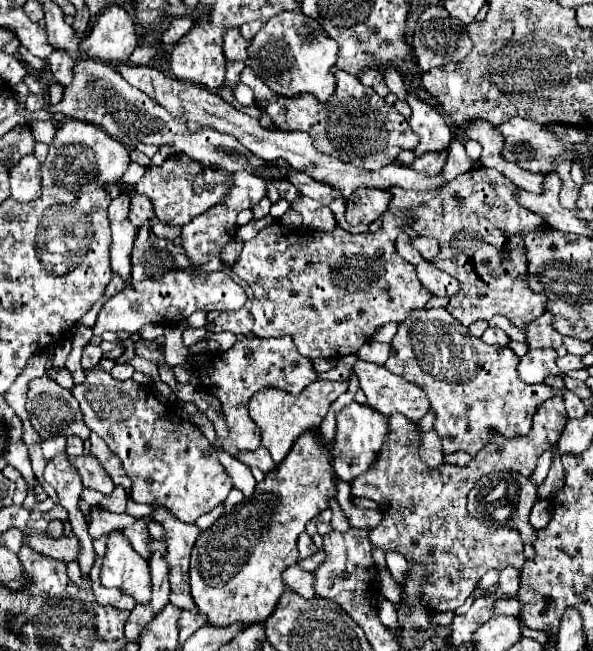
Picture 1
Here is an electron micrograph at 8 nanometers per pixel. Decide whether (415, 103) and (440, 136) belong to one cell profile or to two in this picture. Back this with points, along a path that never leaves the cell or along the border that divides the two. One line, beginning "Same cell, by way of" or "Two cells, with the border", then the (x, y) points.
Same cell, by way of (428, 122)

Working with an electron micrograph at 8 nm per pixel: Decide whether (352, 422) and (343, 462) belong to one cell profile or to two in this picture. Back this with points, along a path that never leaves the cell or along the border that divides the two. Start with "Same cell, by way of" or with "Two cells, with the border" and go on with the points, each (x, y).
Same cell, by way of (341, 442)

